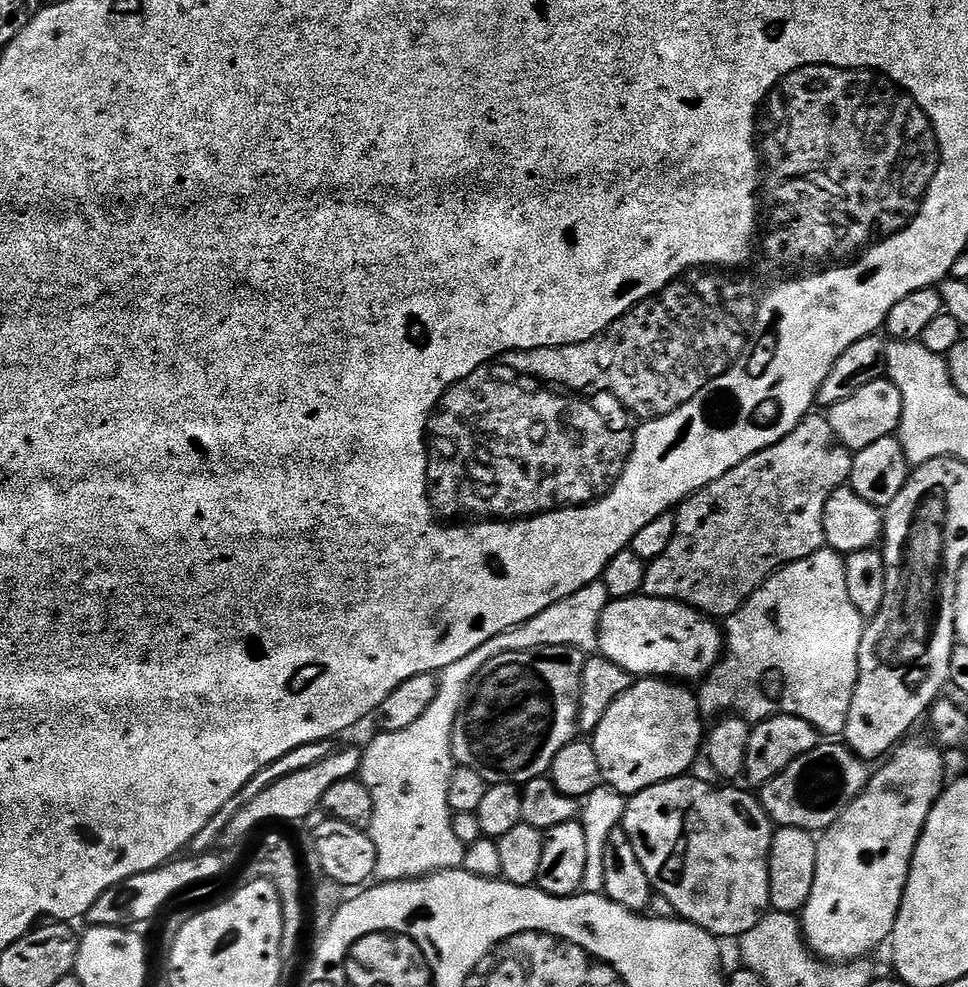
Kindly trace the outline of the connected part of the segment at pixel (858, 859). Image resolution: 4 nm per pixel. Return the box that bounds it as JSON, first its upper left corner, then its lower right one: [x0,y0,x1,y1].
[799,743,946,964]

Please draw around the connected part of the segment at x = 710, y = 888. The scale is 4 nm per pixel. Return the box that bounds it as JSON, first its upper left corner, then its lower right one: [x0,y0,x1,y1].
[622,775,774,938]

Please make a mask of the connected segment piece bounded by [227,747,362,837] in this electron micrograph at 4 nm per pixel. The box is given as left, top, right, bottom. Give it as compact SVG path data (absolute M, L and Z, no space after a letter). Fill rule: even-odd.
M358 747L333 750L322 762L314 762L314 766L306 766L306 770L298 770L298 774L290 774L290 778L282 778L282 782L274 782L270 790L262 790L246 810L242 810L232 819L227 835L244 836L251 828L264 824L267 820L304 820L312 811L320 808L322 798L330 786L337 782L351 780L359 773L362 752Z

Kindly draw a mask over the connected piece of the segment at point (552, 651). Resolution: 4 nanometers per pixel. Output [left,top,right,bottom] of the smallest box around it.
[452,648,585,786]

